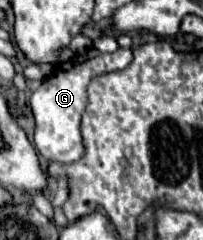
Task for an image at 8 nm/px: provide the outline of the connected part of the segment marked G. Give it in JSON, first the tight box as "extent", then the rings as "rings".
{"extent":[30,48,132,164],"rings":[[[118,48],[112,54],[90,52],[90,56],[80,56],[58,64],[42,82],[42,86],[30,96],[30,108],[36,120],[34,146],[46,162],[72,164],[84,156],[84,142],[80,132],[80,120],[88,106],[88,84],[92,78],[124,70],[132,62],[132,50]]]}

